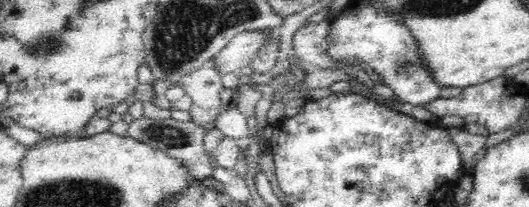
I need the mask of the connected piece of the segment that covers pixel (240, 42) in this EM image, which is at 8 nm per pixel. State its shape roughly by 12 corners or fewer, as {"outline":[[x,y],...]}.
{"outline":[[262,31],[235,35],[212,57],[221,76],[250,65]]}

